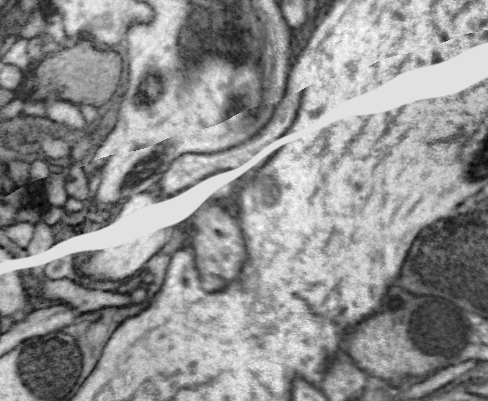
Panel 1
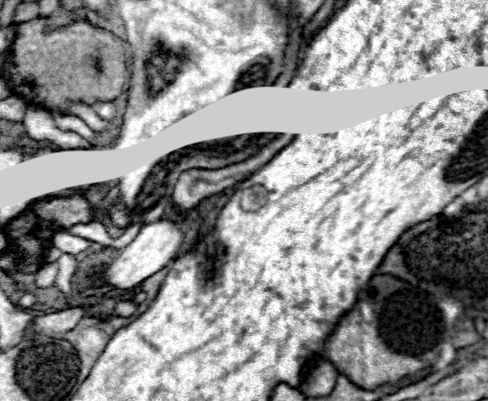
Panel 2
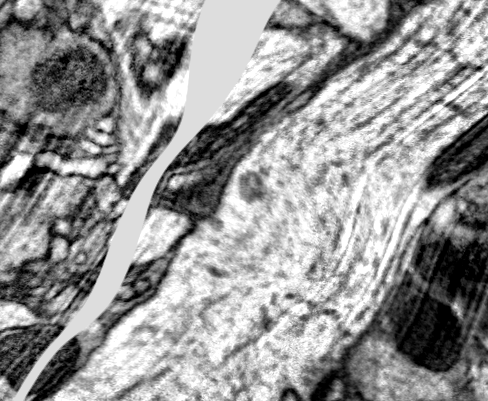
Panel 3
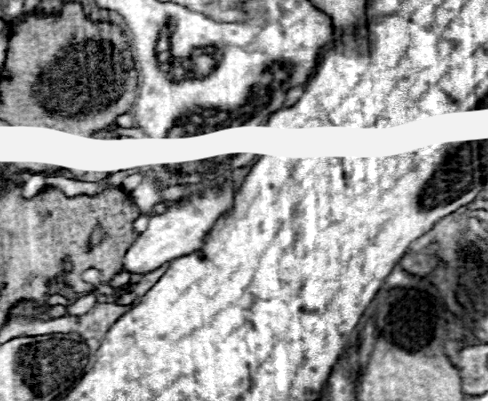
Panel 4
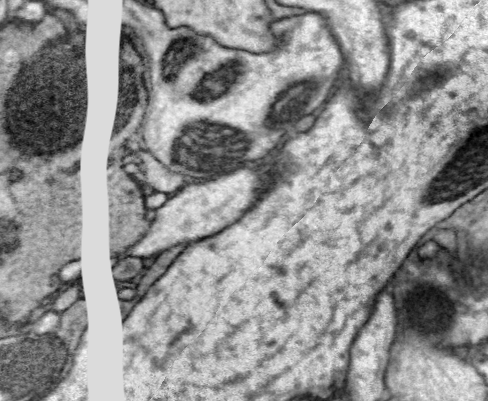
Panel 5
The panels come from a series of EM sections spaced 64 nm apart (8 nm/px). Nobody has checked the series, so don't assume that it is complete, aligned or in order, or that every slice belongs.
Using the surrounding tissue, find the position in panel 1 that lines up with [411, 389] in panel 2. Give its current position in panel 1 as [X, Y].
[446, 387]

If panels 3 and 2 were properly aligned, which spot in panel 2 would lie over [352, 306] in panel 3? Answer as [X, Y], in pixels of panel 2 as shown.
[330, 295]

